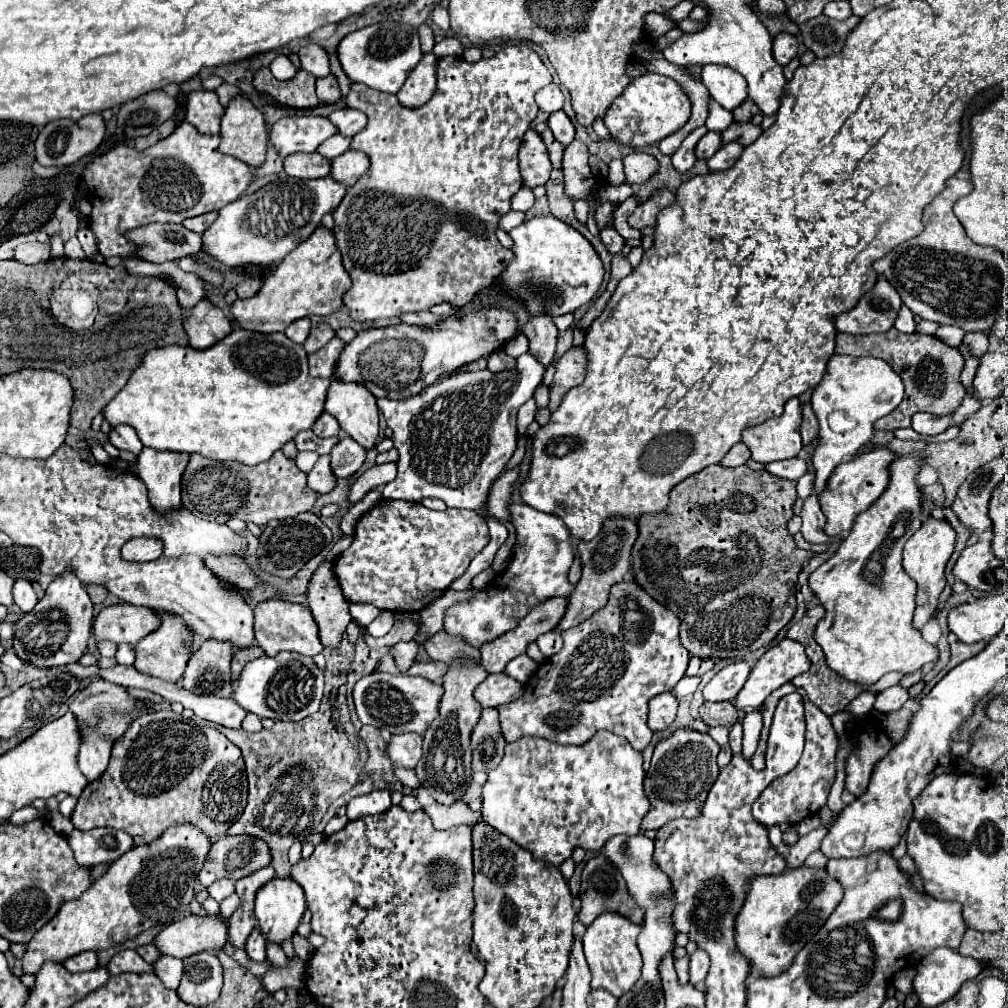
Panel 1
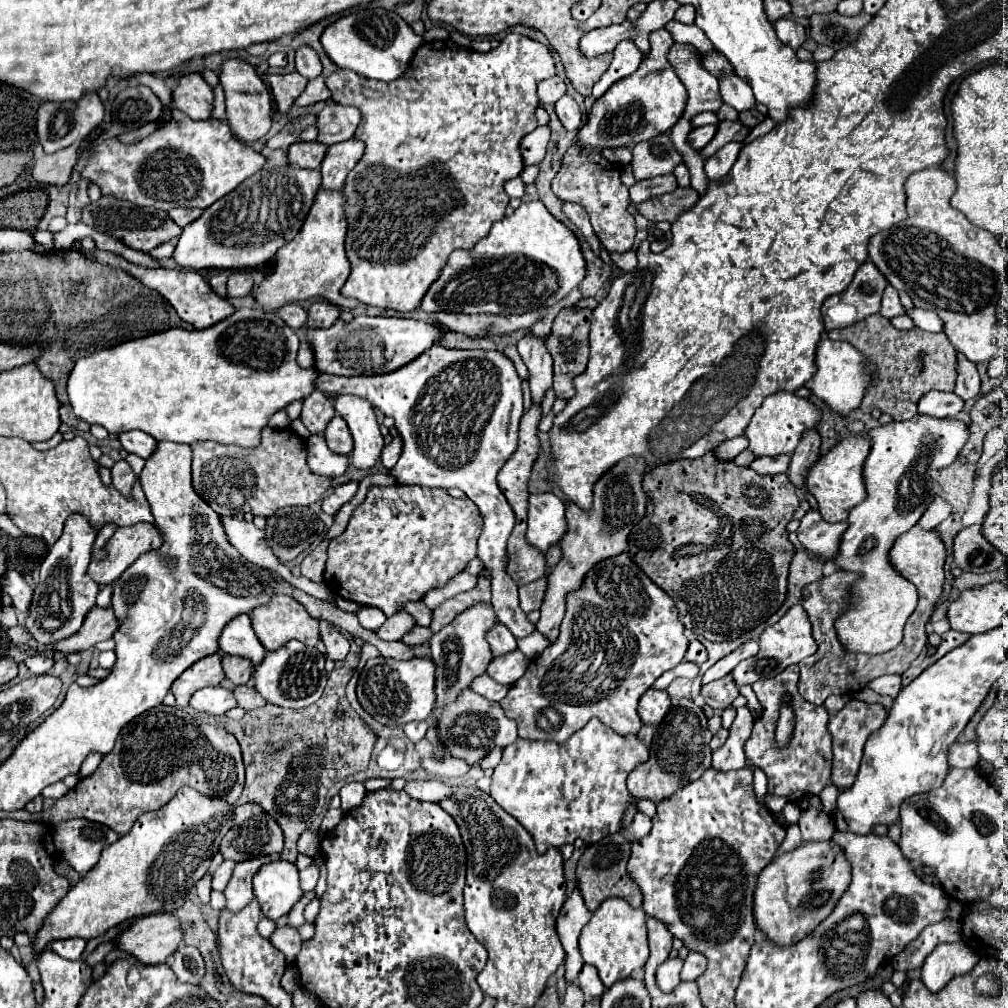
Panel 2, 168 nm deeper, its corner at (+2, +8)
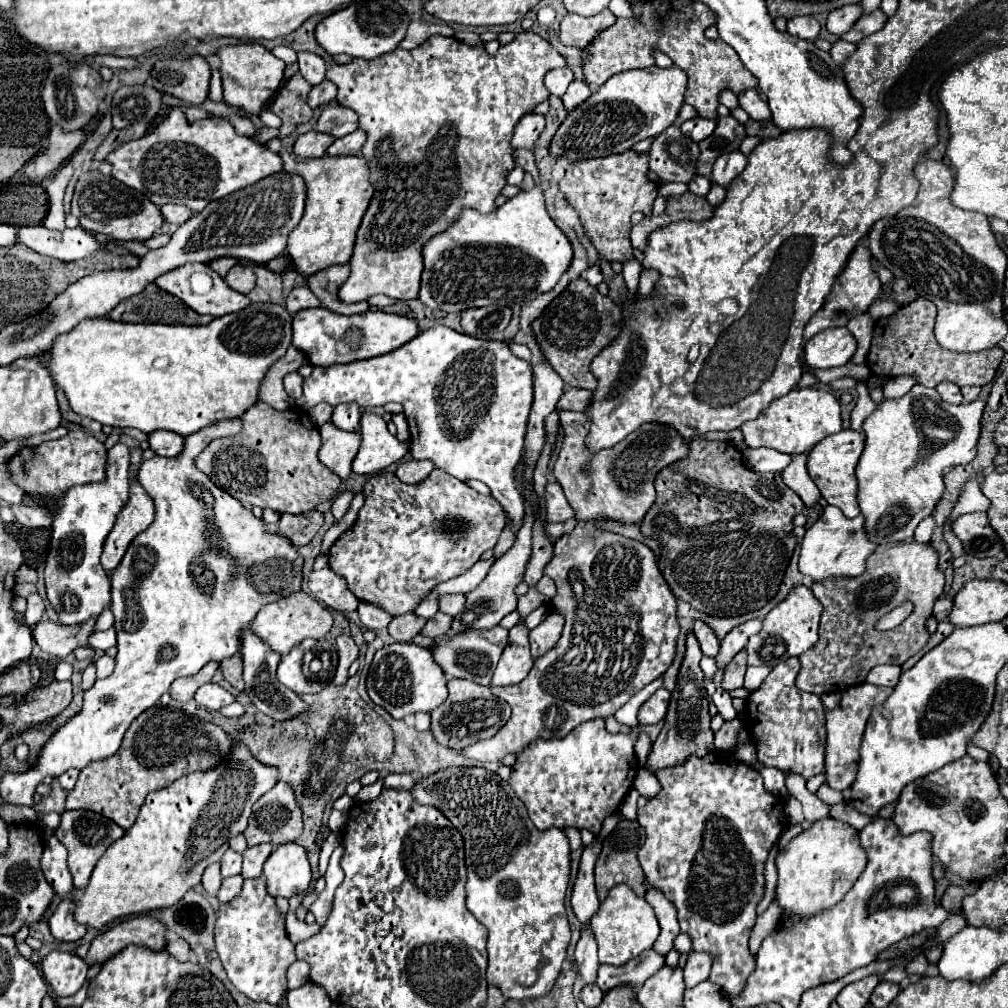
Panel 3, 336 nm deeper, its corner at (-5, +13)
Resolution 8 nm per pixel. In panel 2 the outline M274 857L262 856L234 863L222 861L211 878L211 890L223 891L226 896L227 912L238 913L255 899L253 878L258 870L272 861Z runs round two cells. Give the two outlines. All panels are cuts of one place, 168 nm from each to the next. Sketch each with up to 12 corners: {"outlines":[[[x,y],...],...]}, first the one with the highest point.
{"outlines":[[[274,857],[236,863],[224,889],[227,912],[255,899],[253,878]],[[222,861],[211,878],[211,890],[223,891],[236,863]]]}

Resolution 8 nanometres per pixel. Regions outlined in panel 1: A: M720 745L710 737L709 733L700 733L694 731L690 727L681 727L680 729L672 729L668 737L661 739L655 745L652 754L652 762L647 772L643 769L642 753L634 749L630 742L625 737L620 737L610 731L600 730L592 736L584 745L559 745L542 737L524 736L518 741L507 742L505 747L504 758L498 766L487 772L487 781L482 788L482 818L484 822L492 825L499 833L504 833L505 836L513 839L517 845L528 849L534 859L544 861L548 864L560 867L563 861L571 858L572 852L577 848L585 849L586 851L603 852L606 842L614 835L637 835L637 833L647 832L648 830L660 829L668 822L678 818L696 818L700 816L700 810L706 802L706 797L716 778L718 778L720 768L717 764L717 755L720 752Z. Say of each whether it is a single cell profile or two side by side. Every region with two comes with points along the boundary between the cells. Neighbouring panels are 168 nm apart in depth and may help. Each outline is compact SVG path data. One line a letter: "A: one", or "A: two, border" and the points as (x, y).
A: two, border (646, 772), (642, 786), (650, 806), (641, 822), (641, 831)

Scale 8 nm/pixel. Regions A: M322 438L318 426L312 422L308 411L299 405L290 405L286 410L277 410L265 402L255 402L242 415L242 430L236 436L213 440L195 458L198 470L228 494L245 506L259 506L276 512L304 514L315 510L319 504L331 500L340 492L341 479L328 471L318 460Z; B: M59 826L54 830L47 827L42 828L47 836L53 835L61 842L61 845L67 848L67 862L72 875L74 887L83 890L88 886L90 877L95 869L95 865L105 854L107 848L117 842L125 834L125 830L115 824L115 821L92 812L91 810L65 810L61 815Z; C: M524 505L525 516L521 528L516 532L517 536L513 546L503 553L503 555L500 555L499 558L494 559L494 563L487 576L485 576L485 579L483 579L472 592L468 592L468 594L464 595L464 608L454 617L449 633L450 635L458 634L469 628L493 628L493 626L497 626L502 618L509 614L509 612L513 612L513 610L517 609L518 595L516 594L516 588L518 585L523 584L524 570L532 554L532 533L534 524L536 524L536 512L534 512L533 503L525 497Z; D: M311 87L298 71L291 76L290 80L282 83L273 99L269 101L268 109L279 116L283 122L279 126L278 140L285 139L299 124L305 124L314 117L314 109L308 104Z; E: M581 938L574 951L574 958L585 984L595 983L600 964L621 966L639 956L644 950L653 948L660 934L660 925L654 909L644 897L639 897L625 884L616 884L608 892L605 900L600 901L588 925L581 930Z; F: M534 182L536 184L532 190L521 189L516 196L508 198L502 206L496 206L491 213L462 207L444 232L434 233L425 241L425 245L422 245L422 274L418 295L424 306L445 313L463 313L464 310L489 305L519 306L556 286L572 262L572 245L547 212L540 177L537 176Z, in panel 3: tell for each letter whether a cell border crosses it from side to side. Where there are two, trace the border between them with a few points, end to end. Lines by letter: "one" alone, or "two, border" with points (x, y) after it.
A: one
B: one
C: one
D: one
E: two, border (589, 923), (597, 944), (597, 958), (600, 963)
F: one

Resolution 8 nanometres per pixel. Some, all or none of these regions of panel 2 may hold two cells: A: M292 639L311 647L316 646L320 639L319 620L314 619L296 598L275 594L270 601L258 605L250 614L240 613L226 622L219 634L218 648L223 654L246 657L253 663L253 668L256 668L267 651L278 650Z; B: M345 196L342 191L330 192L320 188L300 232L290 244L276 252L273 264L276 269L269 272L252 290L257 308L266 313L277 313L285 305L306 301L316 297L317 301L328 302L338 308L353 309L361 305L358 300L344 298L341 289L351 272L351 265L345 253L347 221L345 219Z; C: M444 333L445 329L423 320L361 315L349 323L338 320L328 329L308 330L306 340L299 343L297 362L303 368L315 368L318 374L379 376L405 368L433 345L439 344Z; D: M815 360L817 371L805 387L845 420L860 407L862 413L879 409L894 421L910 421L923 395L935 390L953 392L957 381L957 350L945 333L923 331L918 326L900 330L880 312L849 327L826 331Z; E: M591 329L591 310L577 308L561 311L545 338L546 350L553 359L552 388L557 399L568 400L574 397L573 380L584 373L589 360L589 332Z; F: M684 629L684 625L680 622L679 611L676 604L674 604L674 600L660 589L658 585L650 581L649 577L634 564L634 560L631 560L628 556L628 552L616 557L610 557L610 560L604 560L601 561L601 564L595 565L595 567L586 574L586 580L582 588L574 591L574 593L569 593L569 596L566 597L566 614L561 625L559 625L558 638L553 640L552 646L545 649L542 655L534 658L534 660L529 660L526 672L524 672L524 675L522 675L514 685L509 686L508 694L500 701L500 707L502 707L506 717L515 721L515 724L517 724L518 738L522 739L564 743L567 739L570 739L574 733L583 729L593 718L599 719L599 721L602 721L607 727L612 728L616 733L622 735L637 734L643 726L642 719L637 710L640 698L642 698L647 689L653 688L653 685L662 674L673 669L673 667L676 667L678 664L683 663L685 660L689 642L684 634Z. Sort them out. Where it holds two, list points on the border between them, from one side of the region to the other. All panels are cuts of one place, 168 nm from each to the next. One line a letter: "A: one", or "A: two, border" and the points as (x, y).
A: two, border (249, 614), (252, 630), (259, 642), (267, 650)
B: one
C: two, border (306, 339), (313, 348), (315, 367)
D: two, border (826, 334), (833, 340), (849, 342), (875, 369), (876, 382), (863, 397), (860, 406)
E: one
F: one

